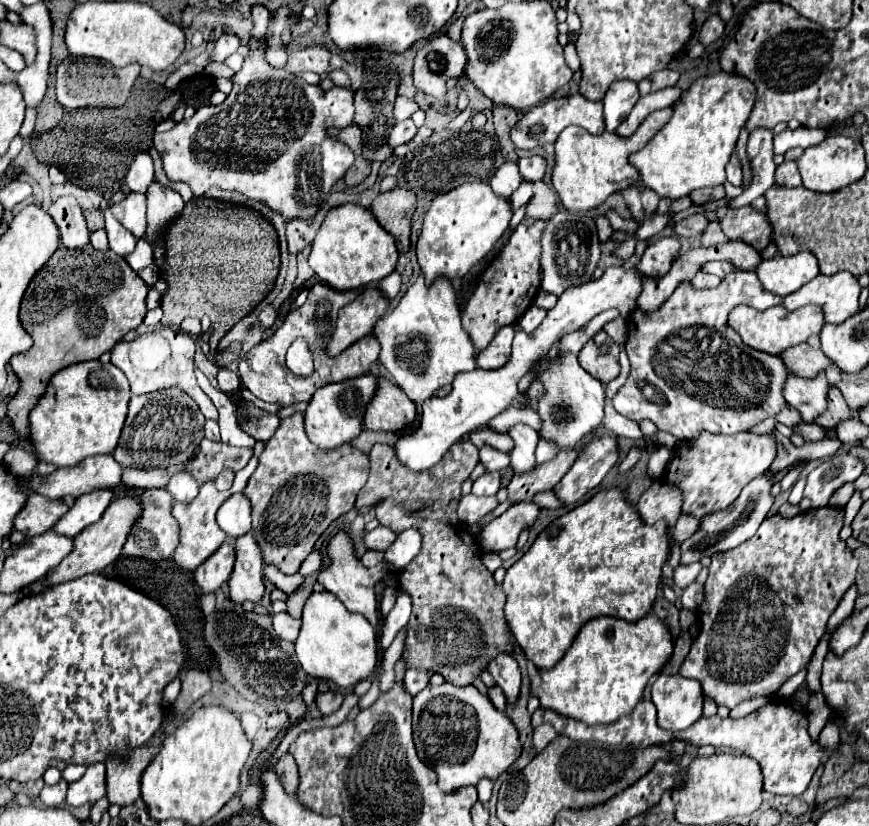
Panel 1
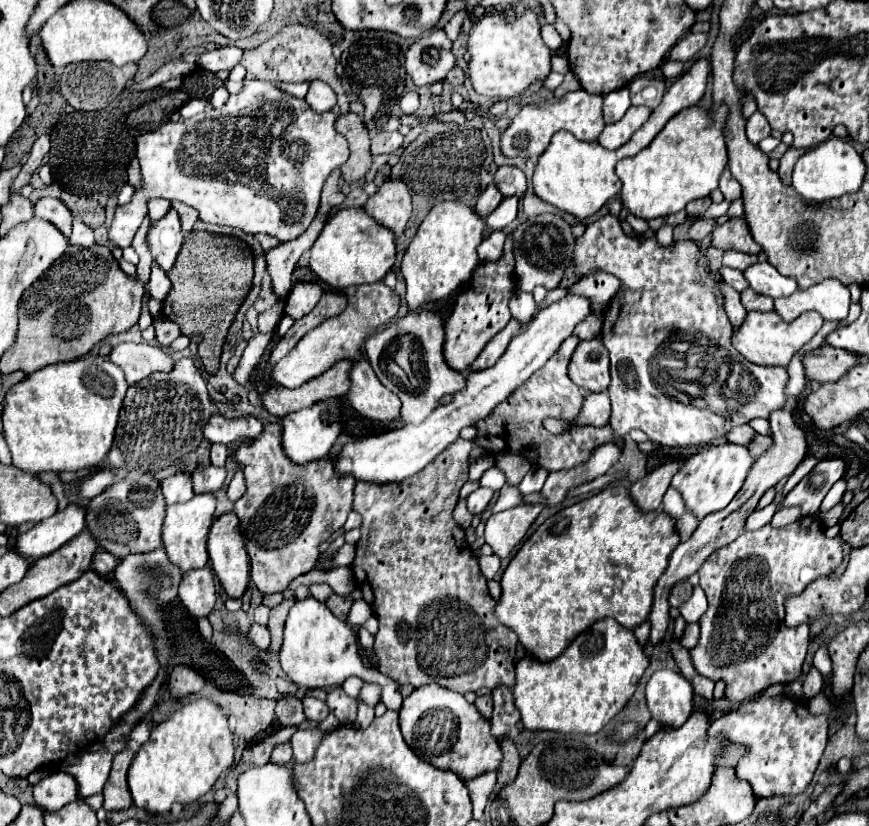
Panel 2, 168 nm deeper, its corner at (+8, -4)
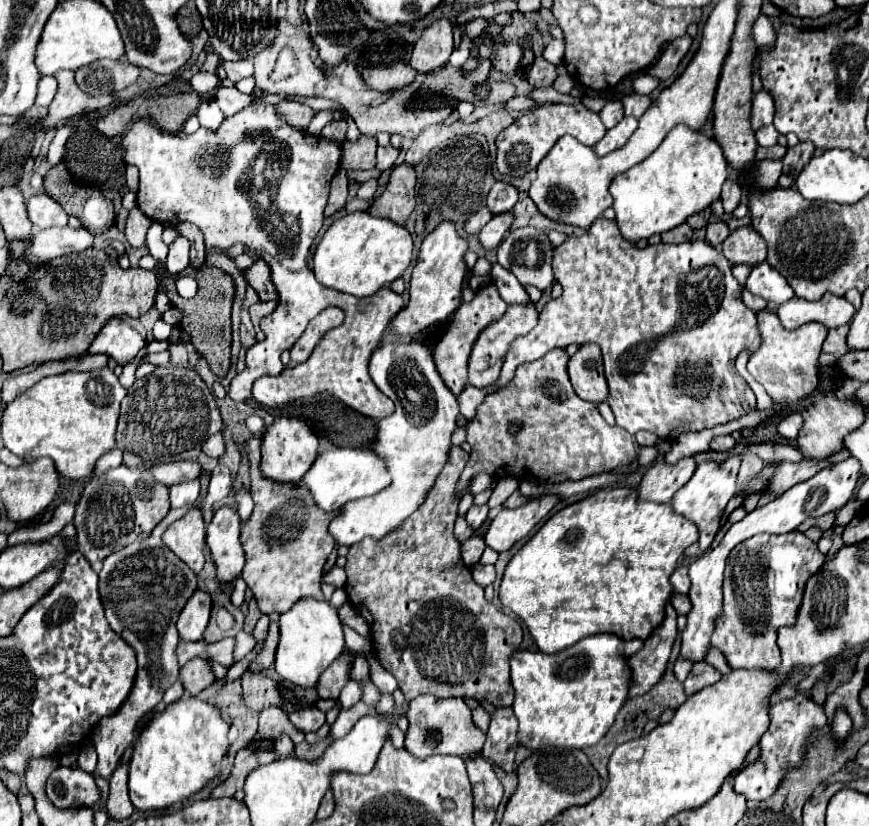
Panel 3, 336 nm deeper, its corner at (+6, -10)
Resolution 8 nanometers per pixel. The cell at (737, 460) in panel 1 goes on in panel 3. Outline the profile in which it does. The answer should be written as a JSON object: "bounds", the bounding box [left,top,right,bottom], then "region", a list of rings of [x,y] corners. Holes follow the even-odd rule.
{"bounds":[672,456,740,550],"region":[[[730,456],[724,462],[702,462],[702,464],[698,464],[690,482],[686,486],[682,486],[672,498],[674,510],[678,514],[686,516],[688,520],[692,520],[698,526],[698,530],[700,530],[700,538],[698,538],[700,550],[706,550],[712,544],[714,534],[718,532],[718,518],[722,516],[722,510],[726,508],[726,502],[734,496],[738,470],[740,470],[740,458],[738,456]]]}

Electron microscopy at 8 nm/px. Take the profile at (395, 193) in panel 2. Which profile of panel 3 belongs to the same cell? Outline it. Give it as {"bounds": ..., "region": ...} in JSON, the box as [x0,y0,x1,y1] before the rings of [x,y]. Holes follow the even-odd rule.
{"bounds":[368,164,416,226],"region":[[[400,164],[392,170],[384,194],[372,202],[368,212],[404,226],[414,206],[416,206],[416,172],[408,164]]]}

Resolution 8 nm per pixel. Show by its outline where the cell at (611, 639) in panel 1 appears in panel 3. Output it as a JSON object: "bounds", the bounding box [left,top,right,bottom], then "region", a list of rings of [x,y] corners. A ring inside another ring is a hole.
{"bounds":[510,634,630,748],"region":[[[594,634],[576,642],[572,648],[566,648],[554,656],[542,652],[516,652],[510,658],[510,678],[514,686],[514,716],[520,722],[518,740],[526,748],[540,746],[562,746],[562,748],[584,748],[596,744],[614,724],[614,718],[630,692],[630,666],[628,658],[622,652],[622,638],[616,634]]]}

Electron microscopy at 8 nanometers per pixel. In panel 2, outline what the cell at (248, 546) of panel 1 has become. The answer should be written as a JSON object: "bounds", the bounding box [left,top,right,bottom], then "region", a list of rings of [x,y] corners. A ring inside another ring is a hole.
{"bounds":[208,512,250,598],"region":[[[234,512],[214,520],[208,534],[210,566],[230,598],[242,598],[250,580],[250,564]]]}

